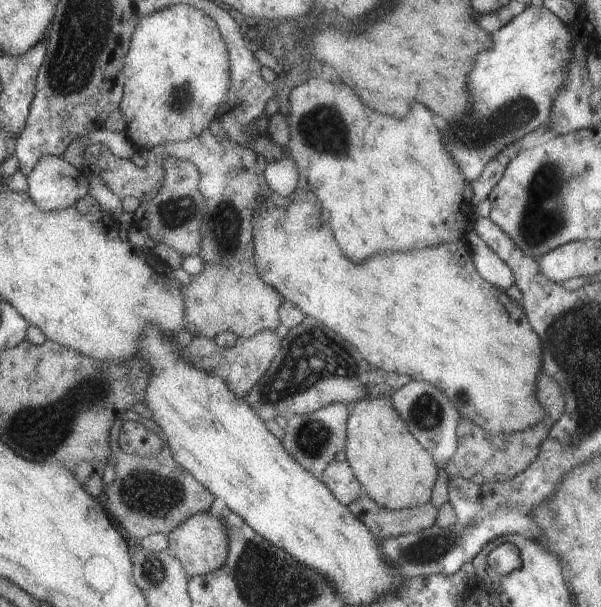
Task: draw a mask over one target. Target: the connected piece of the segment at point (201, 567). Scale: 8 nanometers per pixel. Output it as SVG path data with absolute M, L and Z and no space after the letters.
M209 512L191 515L187 520L177 524L166 537L168 542L166 553L179 560L187 579L195 575L203 576L223 566L225 562L228 552L227 532L223 522Z

